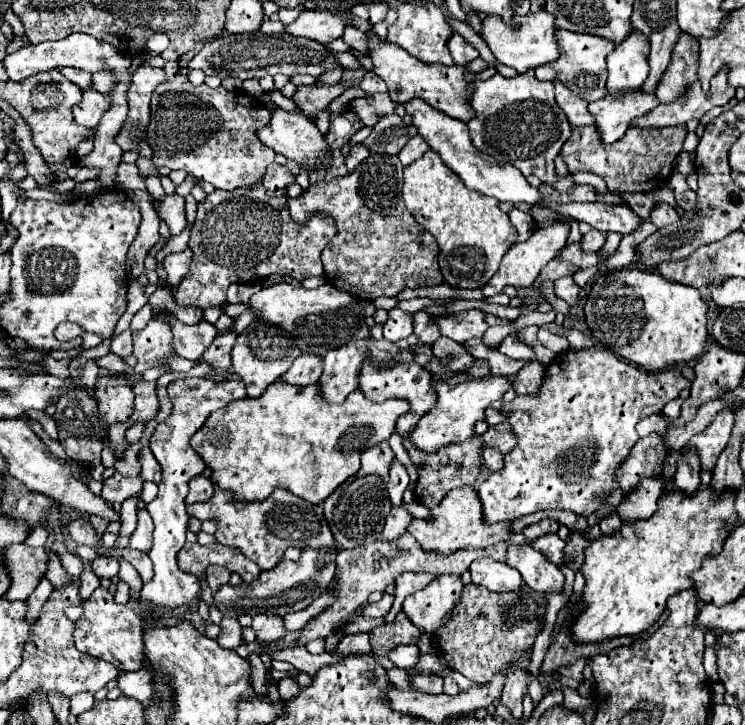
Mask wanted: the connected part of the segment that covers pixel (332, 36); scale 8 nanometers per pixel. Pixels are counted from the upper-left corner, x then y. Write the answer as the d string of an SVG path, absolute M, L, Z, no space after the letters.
M303 11L291 25L287 25L287 33L309 37L319 43L331 43L343 35L347 25L353 25L353 21L331 11Z

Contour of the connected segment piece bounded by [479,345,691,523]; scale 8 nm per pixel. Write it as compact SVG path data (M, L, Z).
M591 347L591 349L585 349L585 351L567 351L567 353L561 353L559 357L555 357L555 361L547 367L547 377L541 385L541 393L537 397L515 397L509 407L511 411L507 411L507 421L511 423L517 439L519 439L519 445L509 451L505 455L505 465L501 471L497 471L495 475L489 475L489 479L485 483L481 483L479 487L479 497L481 497L481 503L483 503L483 511L485 511L485 521L489 523L497 523L497 521L513 521L517 517L523 517L523 515L529 515L529 513L535 513L535 511L541 511L541 509L567 509L567 511L573 511L577 515L591 515L593 511L599 509L599 497L603 497L605 491L617 487L617 483L613 481L613 475L617 471L617 467L627 459L629 451L633 449L633 445L639 441L639 435L635 433L635 425L643 419L643 417L649 417L653 413L661 413L663 407L671 401L671 399L677 399L679 393L683 389L689 389L691 387L691 381L685 379L681 375L679 369L663 369L663 371L645 371L637 365L631 365L627 359L621 359L621 355L617 355L615 351L609 351L609 349L601 349L601 347Z

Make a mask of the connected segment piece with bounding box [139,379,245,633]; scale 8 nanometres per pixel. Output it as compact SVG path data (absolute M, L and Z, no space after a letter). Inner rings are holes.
M179 379L173 381L167 387L167 393L173 401L173 413L161 421L153 435L151 435L151 451L155 459L163 467L163 479L159 483L159 495L147 505L147 511L153 517L155 533L153 533L153 547L149 551L149 557L153 561L153 579L143 585L139 591L139 603L141 603L141 619L163 619L161 625L173 627L177 621L191 621L193 627L199 633L205 633L205 621L201 619L197 611L197 603L201 597L201 583L195 575L187 575L177 567L177 553L185 545L185 533L187 533L187 511L185 511L185 497L187 497L187 483L195 475L201 475L207 467L203 459L193 451L189 445L189 439L201 429L205 419L221 407L227 407L231 401L245 397L245 385L241 381L227 381L227 383L213 383L209 379ZM177 607L189 607L189 613L179 615L171 619L167 611Z

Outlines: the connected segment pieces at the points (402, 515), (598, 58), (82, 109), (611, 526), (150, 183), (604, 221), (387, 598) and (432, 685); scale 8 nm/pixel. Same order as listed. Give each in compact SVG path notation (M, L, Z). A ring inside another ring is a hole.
M393 507L391 513L389 513L389 517L387 517L387 521L385 521L385 527L381 531L379 541L387 541L389 543L389 541L399 539L407 531L411 519L413 517L403 507Z
M559 29L557 31L557 43L561 47L561 57L553 63L555 79L565 83L575 95L581 95L587 103L597 101L605 97L607 91L607 67L605 67L605 57L615 49L615 43L605 37L595 37L595 35L581 35L573 31Z
M83 89L83 99L73 107L75 121L85 127L97 127L101 115L109 109L109 101L95 89Z
M611 511L609 515L599 519L599 527L601 527L601 531L605 535L611 535L611 533L615 533L621 527L621 517L617 517L617 515L619 515L617 511Z
M149 176L145 178L145 183L147 190L155 203L160 201L165 196L160 178L158 176Z
M549 203L549 207L553 211L557 211L563 217L573 217L577 221L583 221L587 225L591 225L597 231L613 231L613 233L621 233L621 235L629 235L633 231L639 229L641 225L641 217L637 217L637 213L621 203L621 205L613 205L613 203Z
M383 595L383 599L379 601L379 603L369 603L369 605L365 605L363 609L361 609L361 615L363 617L373 617L373 619L377 619L377 617L385 617L385 613L391 609L391 595Z
M409 675L413 689L425 693L443 693L443 679L441 675Z

